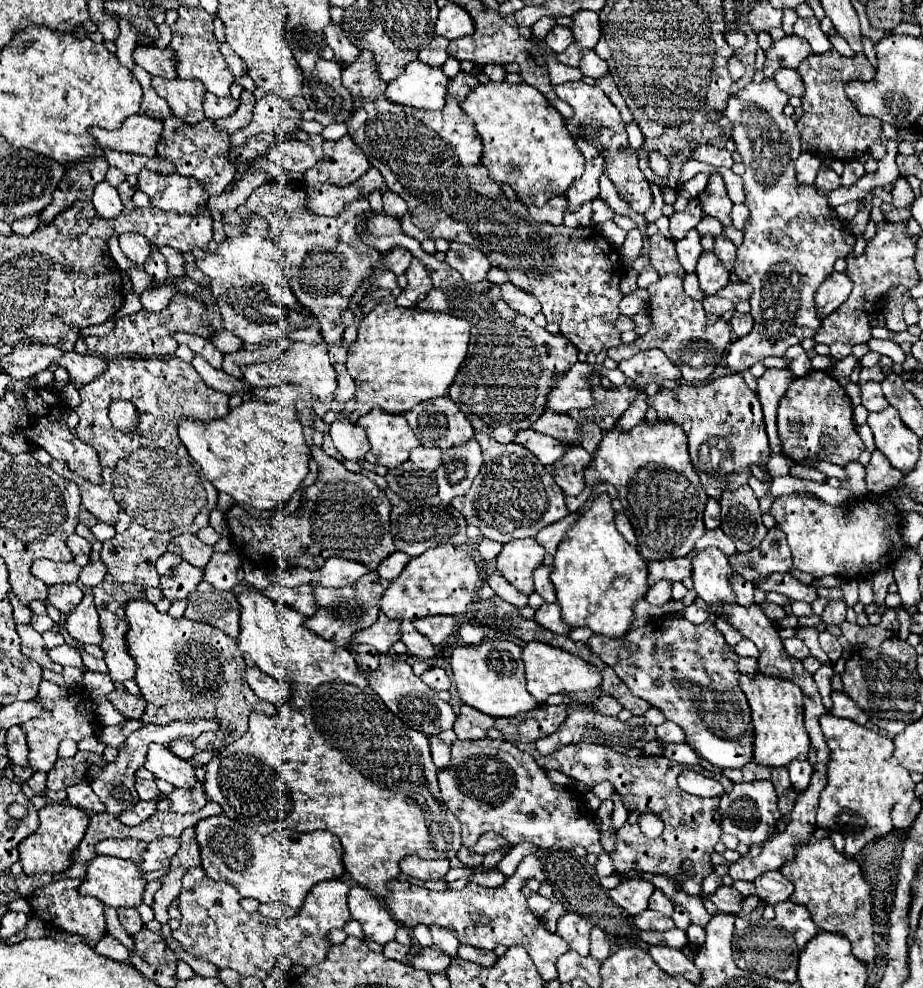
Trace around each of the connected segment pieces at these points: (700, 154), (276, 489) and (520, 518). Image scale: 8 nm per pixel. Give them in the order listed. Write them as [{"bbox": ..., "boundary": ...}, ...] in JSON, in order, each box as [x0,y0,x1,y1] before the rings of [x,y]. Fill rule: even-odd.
[{"bbox":[690,144,732,168],"boundary":[[[700,144],[692,150],[690,154],[692,160],[698,160],[698,162],[706,162],[710,166],[716,166],[716,168],[732,168],[732,156],[726,148],[716,148],[712,144]]]},{"bbox":[178,400,310,510],"boundary":[[[246,400],[240,406],[232,408],[228,416],[214,422],[202,424],[190,418],[180,420],[178,434],[188,454],[200,464],[202,472],[218,488],[218,492],[226,492],[236,502],[248,504],[256,510],[274,510],[280,504],[288,502],[310,472],[310,448],[304,442],[302,424],[298,420],[298,412],[292,406],[282,406],[264,400]]]},{"bbox":[452,432,570,544],"boundary":[[[476,432],[474,438],[482,448],[484,464],[480,474],[474,478],[470,492],[464,498],[456,498],[452,506],[462,512],[468,524],[478,526],[484,538],[502,544],[518,538],[534,538],[540,528],[570,514],[560,486],[534,454],[530,454],[526,448],[520,448],[516,442],[498,444],[484,432]]]}]

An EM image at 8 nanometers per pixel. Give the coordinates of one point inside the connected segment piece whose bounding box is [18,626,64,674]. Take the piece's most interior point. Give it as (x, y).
(33, 646)

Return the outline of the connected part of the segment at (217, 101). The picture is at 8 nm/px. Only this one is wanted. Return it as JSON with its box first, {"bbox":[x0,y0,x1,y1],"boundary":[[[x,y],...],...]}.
{"bbox":[204,92,238,120],"boundary":[[[210,92],[204,94],[204,114],[210,120],[220,120],[220,118],[226,118],[228,114],[234,114],[236,106],[238,106],[238,100],[234,100],[232,96],[216,98]]]}

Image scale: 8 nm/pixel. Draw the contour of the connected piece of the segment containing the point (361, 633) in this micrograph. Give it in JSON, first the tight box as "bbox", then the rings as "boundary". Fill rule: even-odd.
{"bbox":[348,614,400,654],"boundary":[[[380,614],[378,620],[370,626],[370,628],[364,628],[364,630],[358,630],[350,642],[348,642],[348,648],[354,650],[358,644],[368,644],[368,646],[374,646],[376,652],[380,654],[386,654],[394,642],[400,640],[400,634],[398,634],[398,620],[390,620],[386,614]]]}

